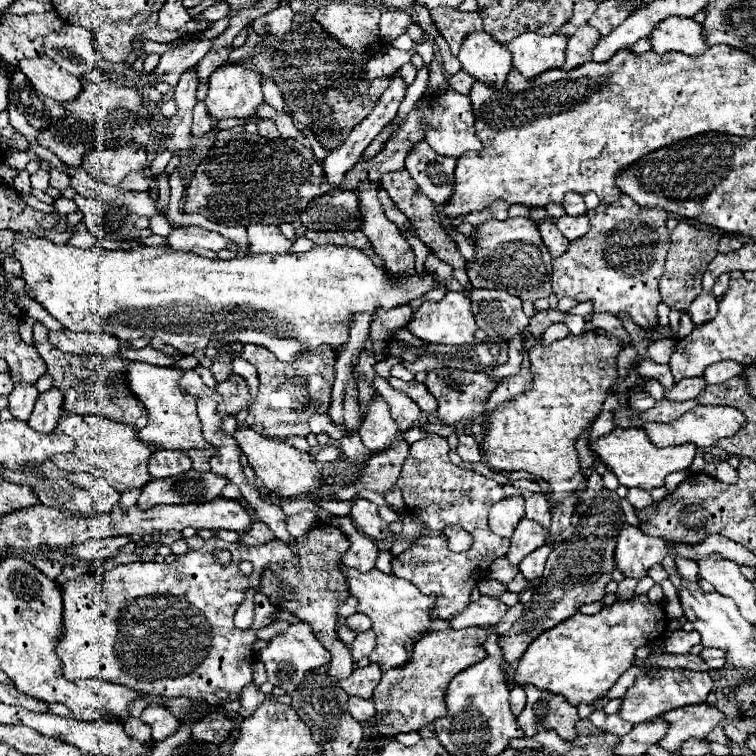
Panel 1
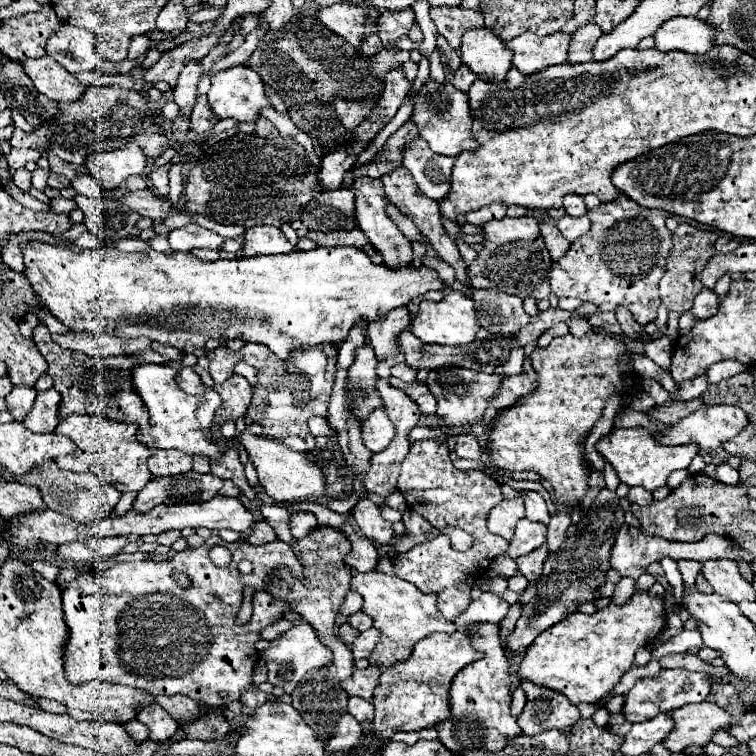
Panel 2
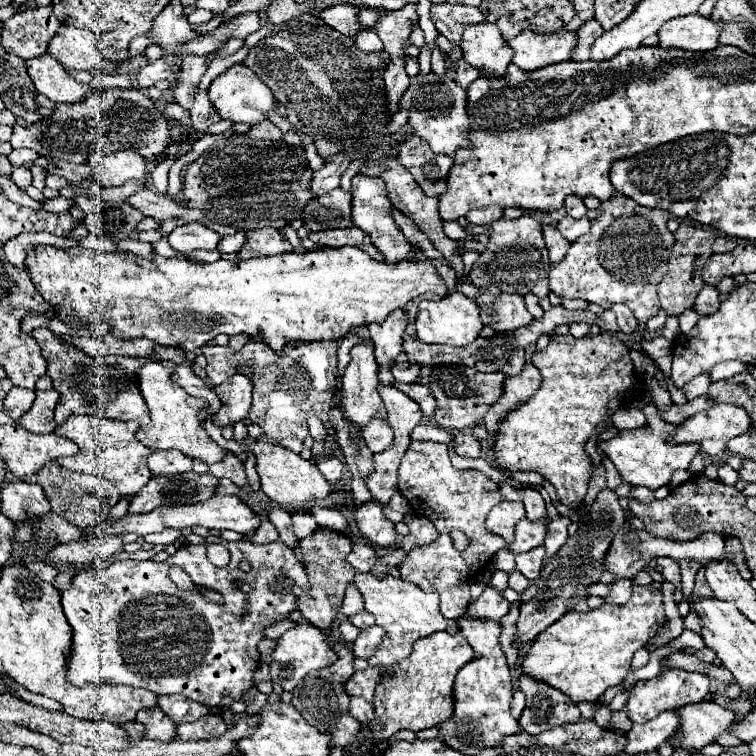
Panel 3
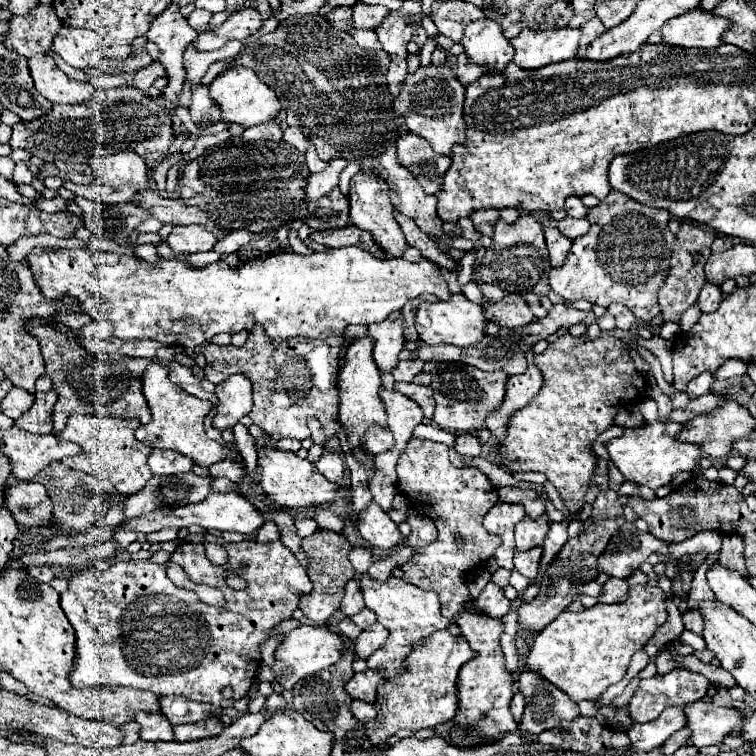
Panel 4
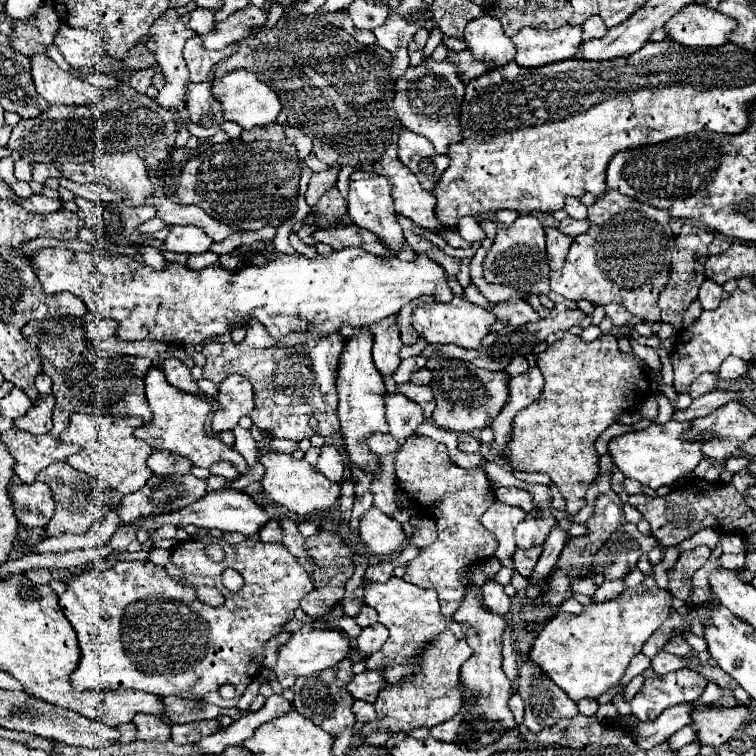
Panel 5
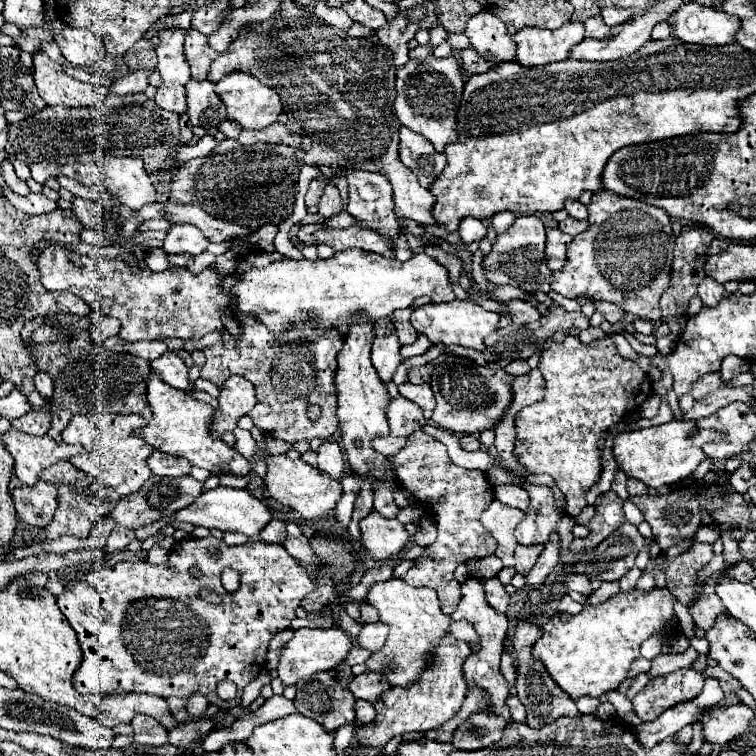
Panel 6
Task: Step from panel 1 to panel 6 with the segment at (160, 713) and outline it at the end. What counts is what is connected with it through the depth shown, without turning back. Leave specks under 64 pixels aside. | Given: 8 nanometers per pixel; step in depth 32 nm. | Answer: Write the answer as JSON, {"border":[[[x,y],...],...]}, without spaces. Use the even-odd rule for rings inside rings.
{"border":[[[136,716],[132,720],[134,726],[134,742],[138,744],[152,744],[152,746],[162,746],[168,742],[168,730],[158,724],[158,720],[150,716]]]}

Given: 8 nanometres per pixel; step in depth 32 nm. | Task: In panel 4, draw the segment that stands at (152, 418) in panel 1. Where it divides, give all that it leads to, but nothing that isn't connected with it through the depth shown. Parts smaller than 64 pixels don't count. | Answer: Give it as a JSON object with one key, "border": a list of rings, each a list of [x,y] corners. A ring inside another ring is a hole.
{"border":[[[150,362],[146,366],[146,370],[142,374],[142,394],[148,402],[152,420],[150,420],[150,424],[140,426],[136,430],[136,438],[140,442],[144,442],[150,448],[178,450],[180,454],[190,456],[200,466],[212,466],[224,458],[236,458],[238,462],[242,462],[240,454],[236,454],[234,450],[228,450],[226,446],[220,446],[218,442],[214,442],[206,436],[204,416],[210,412],[210,402],[190,396],[188,392],[182,392],[182,388],[172,384],[168,378],[166,362]]]}

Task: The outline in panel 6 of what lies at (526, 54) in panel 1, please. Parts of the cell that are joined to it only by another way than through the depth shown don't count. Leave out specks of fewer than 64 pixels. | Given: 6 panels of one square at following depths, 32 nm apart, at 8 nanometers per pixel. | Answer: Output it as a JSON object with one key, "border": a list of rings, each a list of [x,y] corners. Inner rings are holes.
{"border":[[[568,22],[558,30],[544,30],[544,28],[522,28],[516,32],[514,42],[518,46],[516,50],[516,62],[522,66],[544,66],[550,62],[560,62],[570,56],[570,50],[574,44],[580,44],[584,38],[584,26],[580,22]]]}

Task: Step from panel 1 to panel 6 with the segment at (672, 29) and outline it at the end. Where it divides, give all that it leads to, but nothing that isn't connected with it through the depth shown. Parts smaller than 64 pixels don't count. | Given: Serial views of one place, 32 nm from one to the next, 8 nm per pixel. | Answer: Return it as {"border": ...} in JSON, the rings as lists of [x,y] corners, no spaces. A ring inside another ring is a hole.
{"border":[[[688,2],[672,16],[670,24],[674,26],[672,36],[684,44],[722,46],[734,42],[740,20],[736,20],[736,16],[728,16],[722,10]]]}

